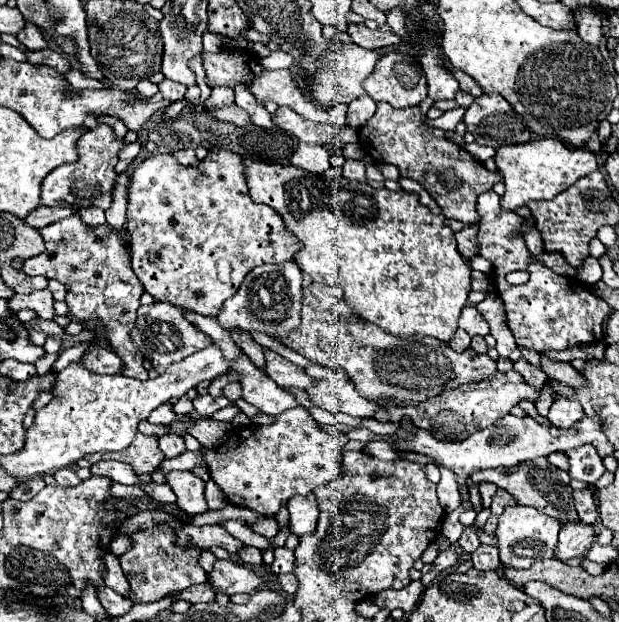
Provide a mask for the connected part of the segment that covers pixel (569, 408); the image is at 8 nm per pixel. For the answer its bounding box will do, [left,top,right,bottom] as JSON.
[548,397,584,429]

